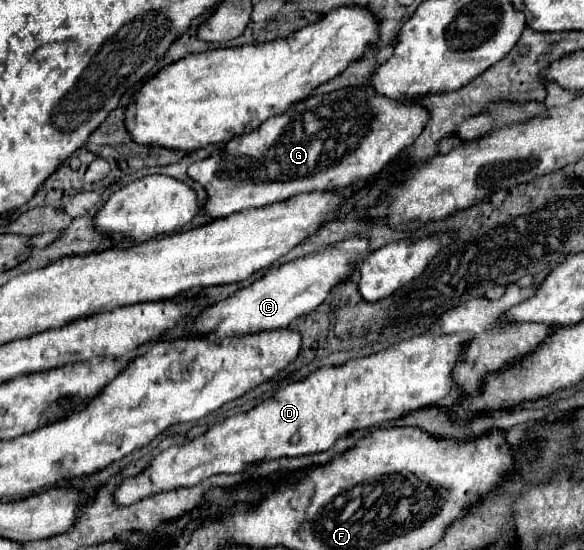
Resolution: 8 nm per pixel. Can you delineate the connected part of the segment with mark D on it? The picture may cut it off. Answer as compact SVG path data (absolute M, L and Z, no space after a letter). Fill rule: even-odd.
M426 333L404 339L368 357L350 359L336 367L320 367L302 381L294 381L276 391L250 411L228 417L210 427L204 435L158 453L140 475L124 479L116 487L114 499L118 505L132 505L158 493L198 485L218 473L240 473L244 465L320 453L348 435L348 431L372 427L428 405L438 405L452 393L454 365L462 359L460 355L472 339L472 333Z

